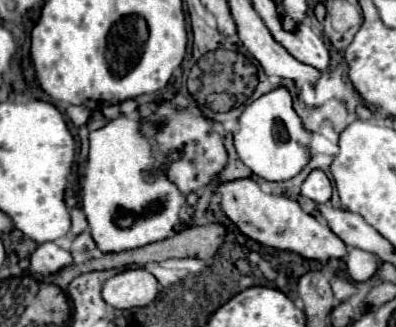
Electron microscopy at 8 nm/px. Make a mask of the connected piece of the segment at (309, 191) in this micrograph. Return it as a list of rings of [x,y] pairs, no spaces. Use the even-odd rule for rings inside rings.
[[[311,171],[311,175],[301,185],[301,195],[315,201],[315,203],[327,203],[331,199],[331,181],[323,171]]]

